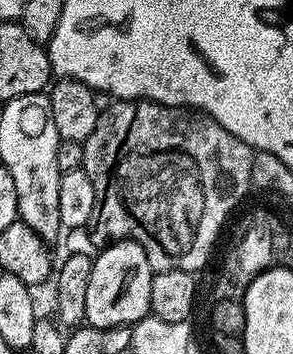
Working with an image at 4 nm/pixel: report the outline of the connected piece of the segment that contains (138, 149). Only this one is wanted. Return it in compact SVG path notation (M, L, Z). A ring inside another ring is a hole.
M114 100L109 103L111 106L99 113L98 119L96 120L96 128L92 128L92 136L88 136L88 140L82 143L82 165L81 169L86 171L86 175L92 180L92 188L96 188L96 204L94 205L95 212L92 219L92 229L90 230L90 236L92 241L95 242L98 248L105 248L110 245L111 242L124 242L131 241L136 244L140 244L140 248L144 248L144 252L148 256L148 264L150 269L157 272L160 270L188 270L191 272L202 272L207 269L207 263L210 261L209 253L216 246L219 241L218 233L222 230L222 225L226 222L226 217L233 212L238 206L238 201L245 196L246 193L251 193L252 187L250 185L250 177L252 176L252 156L254 151L251 150L248 144L244 144L244 140L240 140L236 136L232 136L232 132L228 132L220 124L216 124L216 120L212 120L207 114L201 113L197 110L189 108L183 108L180 106L165 106L159 102L148 102L145 100Z

